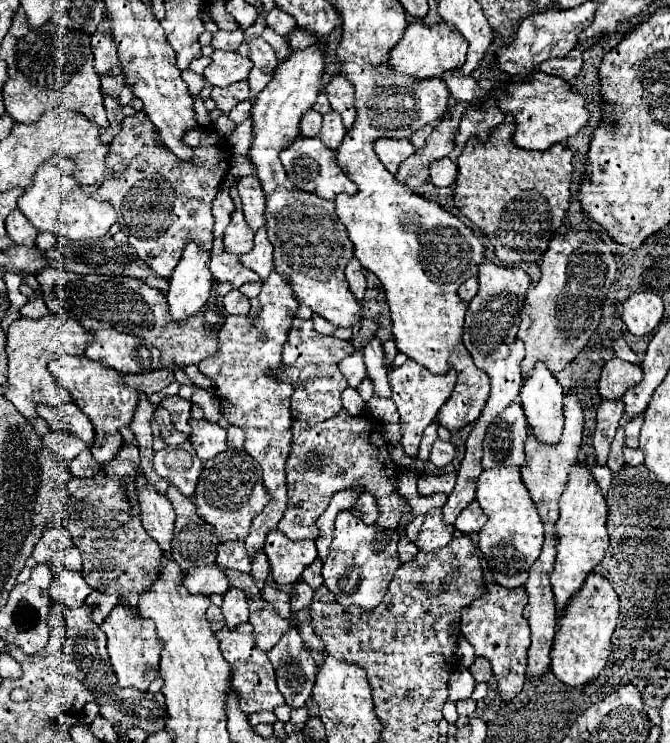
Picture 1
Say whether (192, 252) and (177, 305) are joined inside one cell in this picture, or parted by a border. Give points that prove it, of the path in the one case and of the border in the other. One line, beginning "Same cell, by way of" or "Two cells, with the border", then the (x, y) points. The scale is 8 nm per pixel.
Same cell, by way of (178, 305)

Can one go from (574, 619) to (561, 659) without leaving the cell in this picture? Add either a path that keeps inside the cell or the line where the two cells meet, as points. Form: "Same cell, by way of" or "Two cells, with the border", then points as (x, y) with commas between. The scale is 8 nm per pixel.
Same cell, by way of (562, 642)

